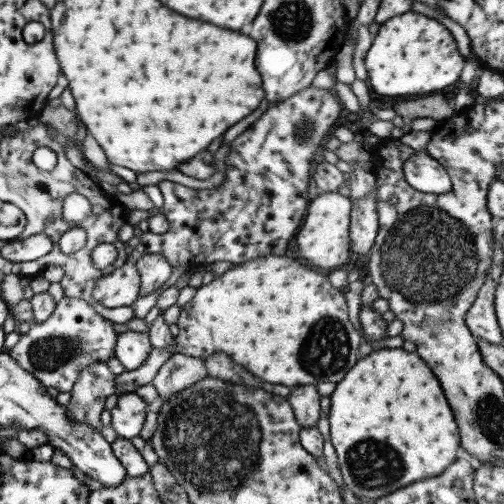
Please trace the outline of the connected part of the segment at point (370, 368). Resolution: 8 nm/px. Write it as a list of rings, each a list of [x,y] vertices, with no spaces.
[[[381,348],[375,350],[371,354],[367,354],[365,358],[361,358],[353,368],[349,368],[349,372],[345,374],[343,380],[339,380],[335,384],[335,390],[331,392],[331,408],[329,408],[329,438],[330,442],[337,454],[337,464],[344,482],[344,485],[354,494],[356,498],[374,501],[382,496],[387,496],[390,492],[396,491],[401,486],[407,486],[415,480],[423,480],[423,478],[431,478],[440,475],[441,472],[455,460],[455,450],[459,448],[459,438],[457,438],[457,426],[453,420],[453,414],[443,398],[443,392],[439,388],[437,378],[431,374],[431,370],[427,368],[425,362],[421,362],[413,352],[405,352],[401,348]]]

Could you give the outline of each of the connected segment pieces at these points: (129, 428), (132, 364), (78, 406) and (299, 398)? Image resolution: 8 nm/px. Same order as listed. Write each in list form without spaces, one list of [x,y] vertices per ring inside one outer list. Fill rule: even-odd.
[[[134,392],[118,396],[117,404],[110,410],[110,426],[121,439],[138,436],[146,417],[147,404]]]
[[[127,330],[117,334],[113,356],[123,365],[124,371],[135,370],[146,360],[151,346],[146,333]]]
[[[103,362],[95,363],[87,369],[81,370],[70,391],[71,400],[64,407],[68,419],[77,424],[88,424],[99,431],[102,428],[99,414],[104,409],[105,400],[108,396],[116,393],[114,378],[115,376]]]
[[[315,386],[293,387],[291,394],[287,396],[287,402],[291,404],[296,423],[301,429],[316,426],[319,420],[319,400]]]

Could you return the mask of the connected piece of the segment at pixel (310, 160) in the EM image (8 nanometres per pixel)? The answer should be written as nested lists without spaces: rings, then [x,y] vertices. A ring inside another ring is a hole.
[[[308,86],[263,111],[258,120],[249,128],[245,128],[245,132],[241,132],[231,142],[229,154],[224,159],[225,179],[221,185],[201,190],[184,187],[167,180],[159,181],[156,185],[163,199],[159,209],[168,222],[168,229],[163,234],[143,232],[126,261],[119,268],[100,276],[94,282],[92,290],[94,300],[107,308],[131,305],[135,318],[142,319],[156,304],[156,298],[161,291],[173,285],[181,273],[192,268],[219,261],[230,262],[234,266],[255,256],[283,255],[288,240],[300,227],[308,207],[307,185],[315,162],[313,152],[329,137],[331,130],[336,126],[341,109],[343,106],[332,89]],[[146,252],[163,256],[170,265],[172,273],[161,287],[147,295],[139,296],[137,294],[139,277],[134,274],[133,266],[139,256]]]

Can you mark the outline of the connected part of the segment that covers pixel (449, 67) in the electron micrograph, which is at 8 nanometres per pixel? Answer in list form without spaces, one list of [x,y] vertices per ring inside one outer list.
[[[409,10],[379,26],[365,54],[364,65],[373,92],[383,96],[413,96],[437,92],[457,82],[463,60],[445,25]]]

